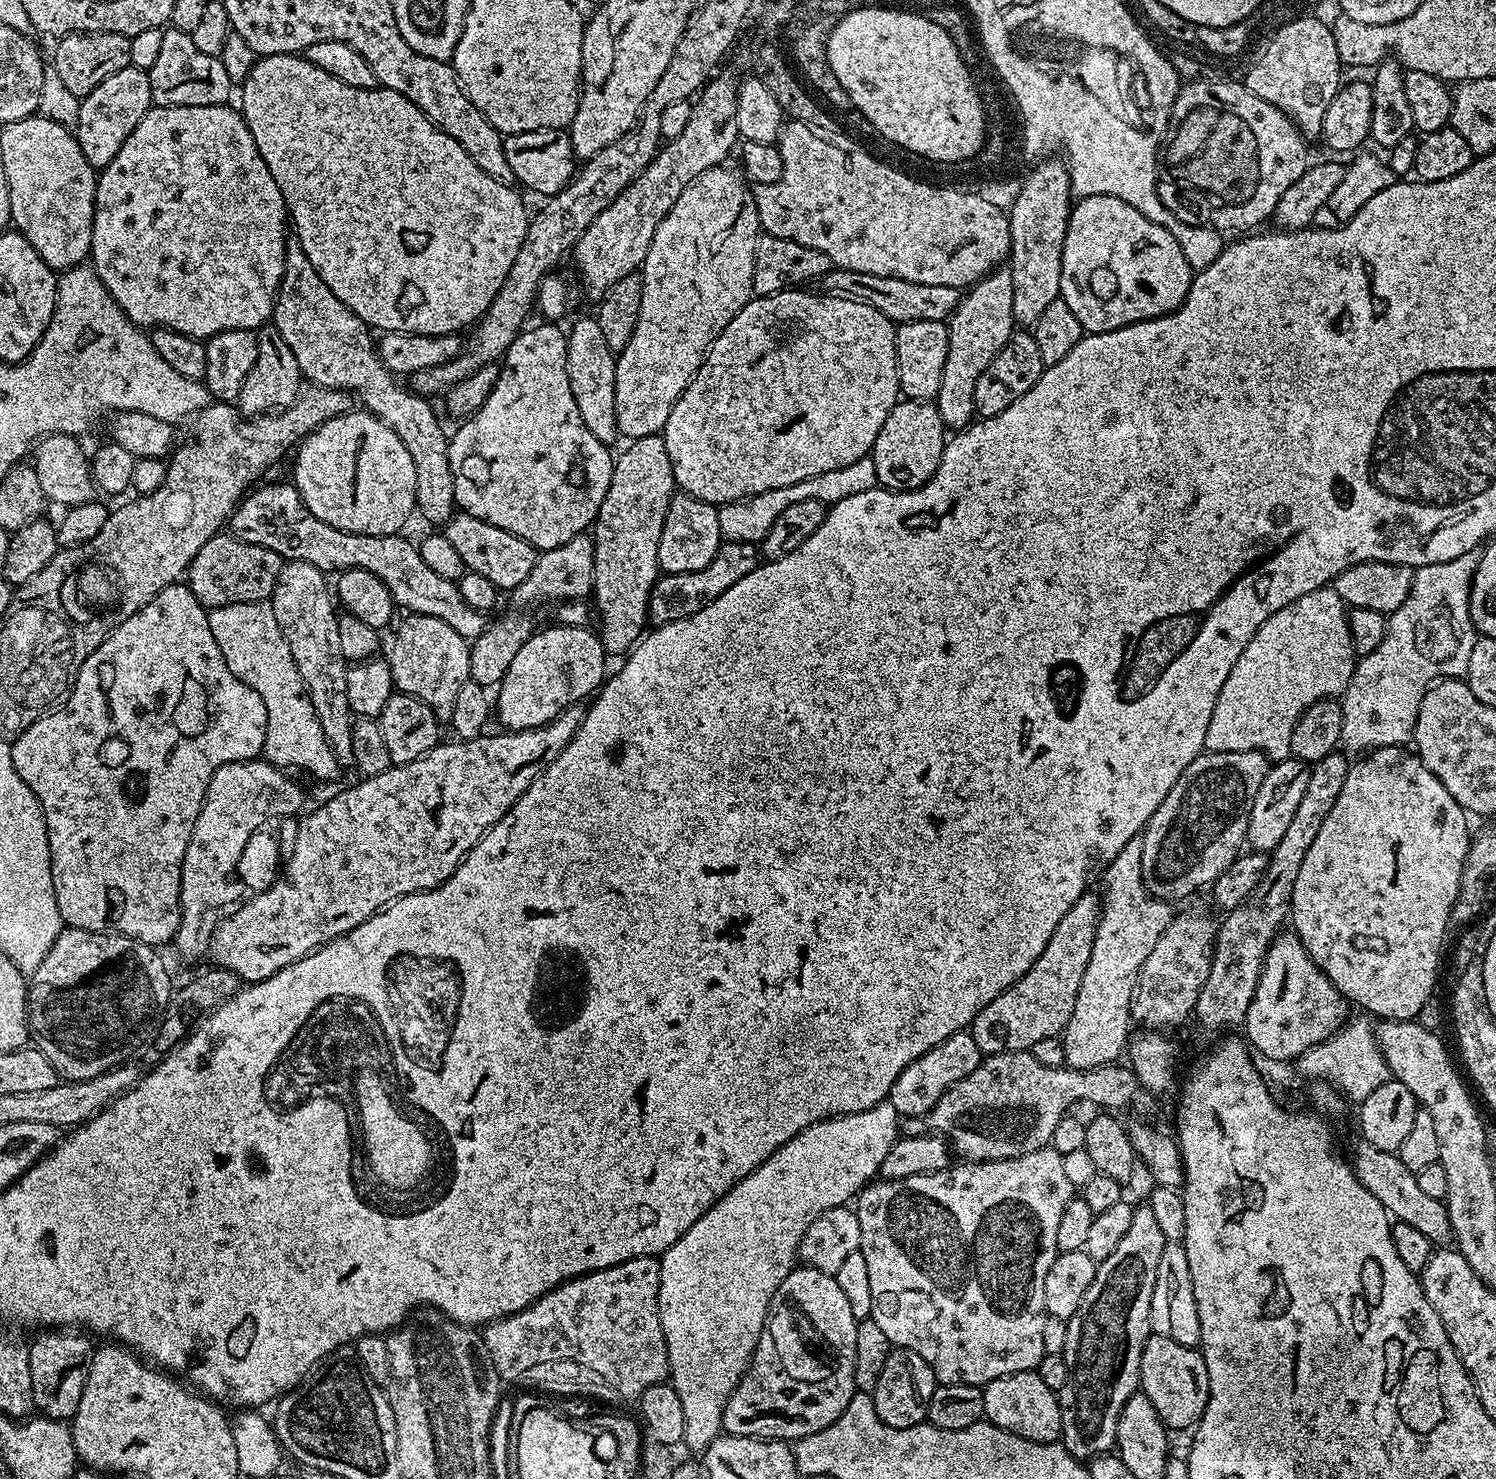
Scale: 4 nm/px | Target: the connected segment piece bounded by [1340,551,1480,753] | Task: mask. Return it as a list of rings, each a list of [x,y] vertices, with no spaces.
[[[1479,551],[1467,552],[1450,562],[1434,562],[1430,566],[1422,566],[1413,571],[1410,594],[1406,596],[1406,602],[1402,602],[1402,606],[1398,606],[1398,610],[1394,610],[1387,617],[1388,625],[1382,642],[1374,646],[1370,654],[1357,659],[1354,674],[1340,700],[1342,706],[1340,744],[1349,753],[1407,745],[1415,737],[1418,710],[1429,688],[1438,680],[1467,677],[1470,650],[1474,650],[1478,639],[1470,614],[1470,594],[1472,579],[1479,561]]]

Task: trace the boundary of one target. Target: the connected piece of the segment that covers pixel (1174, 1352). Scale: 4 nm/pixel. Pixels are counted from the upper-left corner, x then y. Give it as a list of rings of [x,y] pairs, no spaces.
[[[1149,1335],[1140,1359],[1139,1391],[1150,1398],[1165,1428],[1191,1429],[1199,1424],[1210,1394],[1210,1378],[1206,1374],[1203,1354],[1196,1348],[1182,1346],[1182,1342],[1174,1342],[1174,1338]]]

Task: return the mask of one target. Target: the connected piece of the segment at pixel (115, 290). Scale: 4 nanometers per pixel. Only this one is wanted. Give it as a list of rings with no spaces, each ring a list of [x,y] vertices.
[[[215,104],[214,106],[170,106],[169,108],[153,106],[148,109],[147,114],[142,118],[142,122],[138,122],[138,126],[134,126],[134,134],[130,134],[130,138],[126,138],[126,142],[122,142],[122,150],[118,150],[118,154],[114,154],[114,162],[107,164],[99,173],[96,181],[96,209],[94,210],[94,218],[92,219],[90,264],[91,267],[96,269],[98,278],[104,283],[106,290],[114,298],[116,305],[128,315],[128,321],[131,324],[136,325],[141,330],[155,330],[159,327],[169,328],[172,332],[180,332],[184,336],[192,337],[197,342],[204,342],[209,337],[218,335],[222,331],[259,330],[271,321],[272,307],[276,304],[276,294],[280,291],[280,279],[282,278],[282,270],[284,269],[284,242],[286,239],[284,224],[286,228],[286,209],[284,199],[282,198],[282,190],[278,190],[278,182],[274,182],[274,178],[270,174],[270,170],[266,166],[262,154],[258,154],[258,146],[254,146],[254,134],[250,134],[243,115],[235,107],[229,106],[228,104]]]

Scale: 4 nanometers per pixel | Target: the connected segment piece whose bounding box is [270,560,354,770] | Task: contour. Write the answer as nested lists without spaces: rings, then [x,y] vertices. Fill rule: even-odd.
[[[287,561],[278,574],[278,580],[274,582],[270,603],[274,618],[278,618],[278,630],[282,630],[282,638],[286,638],[290,654],[294,654],[294,666],[298,666],[298,674],[302,674],[314,714],[318,714],[322,734],[326,742],[330,742],[330,750],[341,769],[348,770],[354,765],[354,713],[350,710],[350,698],[346,698],[350,664],[342,654],[338,638],[338,604],[328,580],[329,577],[320,572],[318,566],[310,566],[310,562]]]

